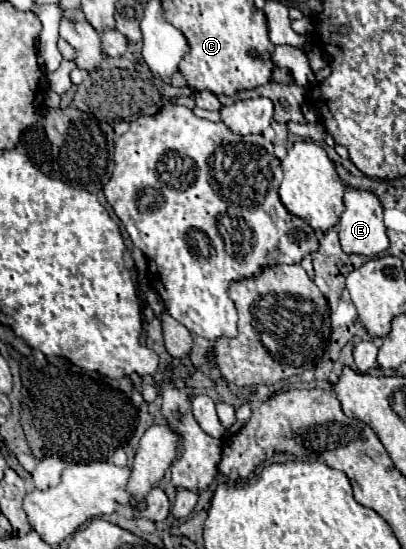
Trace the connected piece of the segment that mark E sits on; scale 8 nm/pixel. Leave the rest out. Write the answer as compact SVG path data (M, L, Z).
M350 189L344 195L344 205L346 211L342 213L340 219L340 243L346 253L358 253L358 255L368 255L374 257L382 251L388 249L388 237L386 237L386 227L382 219L382 203L374 191L368 189Z

